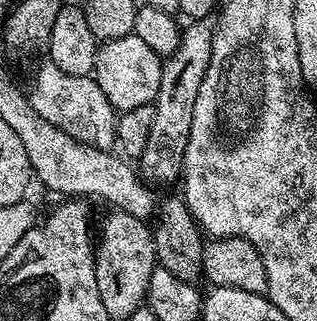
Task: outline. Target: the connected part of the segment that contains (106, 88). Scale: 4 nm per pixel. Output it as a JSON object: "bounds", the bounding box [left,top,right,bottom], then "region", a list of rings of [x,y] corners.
{"bounds":[91,33,162,111],"region":[[[131,33],[110,42],[102,42],[97,47],[97,55],[93,60],[91,77],[102,89],[103,96],[109,101],[114,111],[134,110],[140,106],[148,106],[157,95],[161,79],[162,59],[147,43],[139,40],[137,34]]]}

